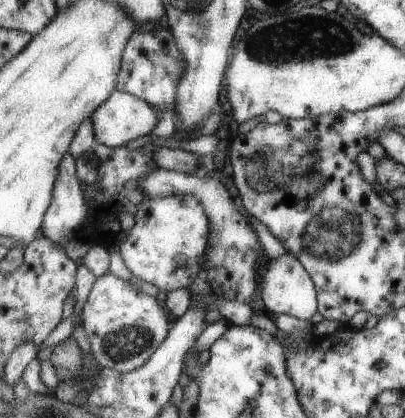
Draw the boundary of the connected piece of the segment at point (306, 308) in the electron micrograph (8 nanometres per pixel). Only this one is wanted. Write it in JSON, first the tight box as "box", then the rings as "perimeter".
{"box":[261,250,319,320],"perimeter":[[[286,250],[282,256],[264,264],[262,273],[261,298],[269,312],[275,315],[291,314],[302,320],[310,320],[316,312],[319,312],[315,282],[296,254]]]}

